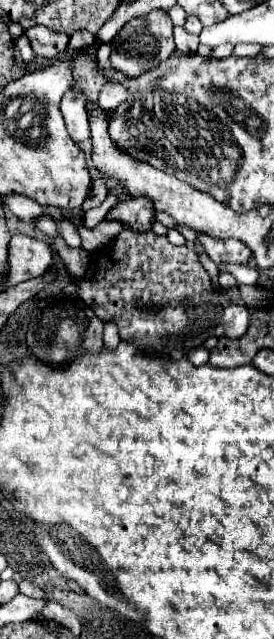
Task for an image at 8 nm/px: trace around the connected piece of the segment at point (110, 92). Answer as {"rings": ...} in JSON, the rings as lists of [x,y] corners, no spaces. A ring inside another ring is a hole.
{"rings":[[[103,85],[97,97],[97,107],[105,113],[111,113],[121,101],[125,101],[125,89],[121,85]]]}

